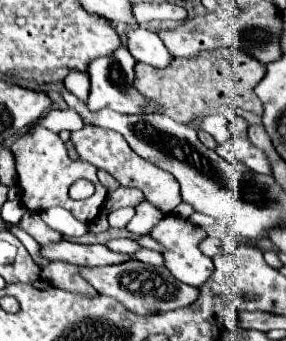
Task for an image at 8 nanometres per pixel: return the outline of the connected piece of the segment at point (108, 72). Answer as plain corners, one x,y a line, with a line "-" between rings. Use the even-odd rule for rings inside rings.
120,47
114,55
110,57
102,57
90,63
88,71
90,71
90,97
88,97
88,109
90,111
100,111
100,109
112,109
116,113
124,113
124,115
138,115
144,113
146,107
152,107
152,113
162,115
164,109
160,105
152,105
148,99
144,99
140,95
140,91
134,89
134,65
136,61
132,59
132,53
126,51
126,47

